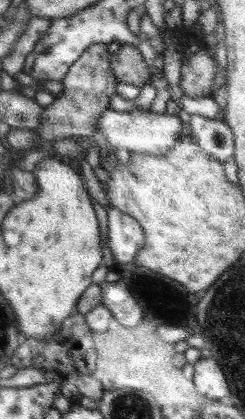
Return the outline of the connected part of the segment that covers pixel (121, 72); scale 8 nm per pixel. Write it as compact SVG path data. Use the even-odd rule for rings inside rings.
M121 44L110 56L110 63L118 82L143 88L150 81L151 73L137 45Z

